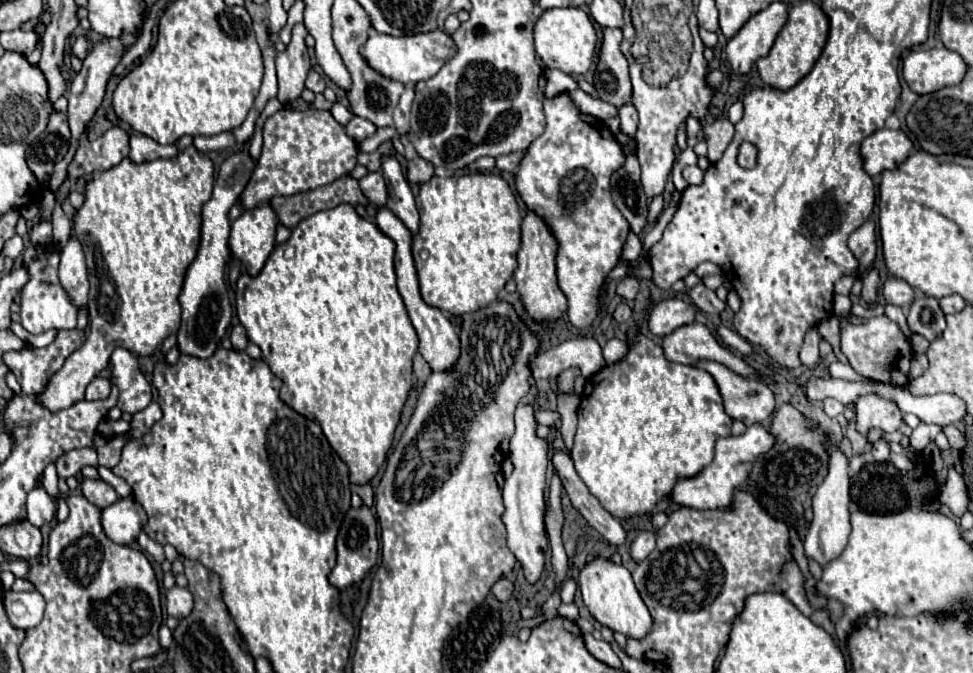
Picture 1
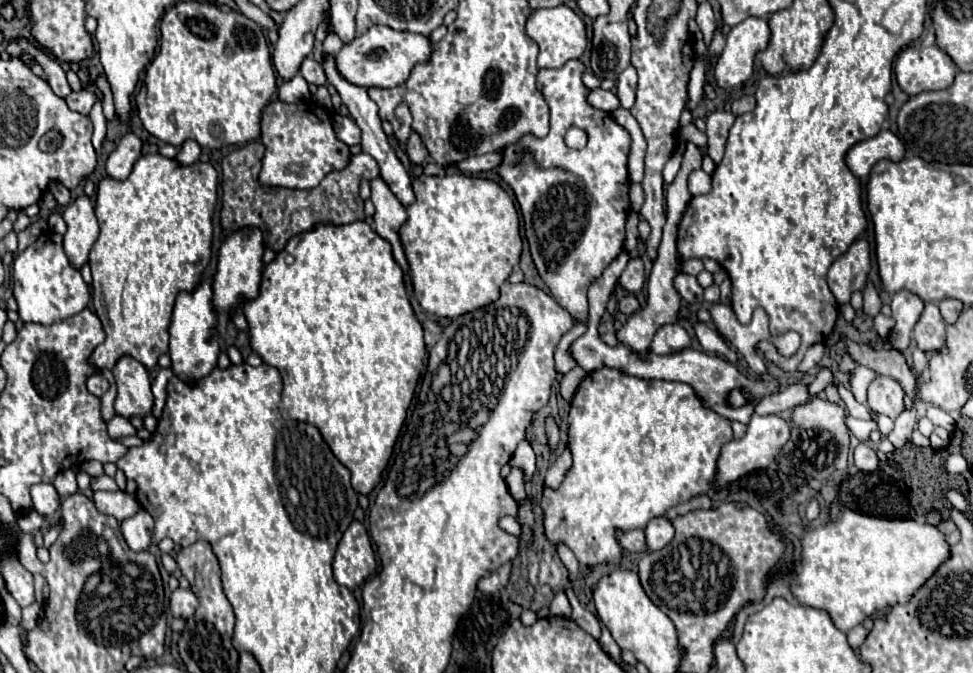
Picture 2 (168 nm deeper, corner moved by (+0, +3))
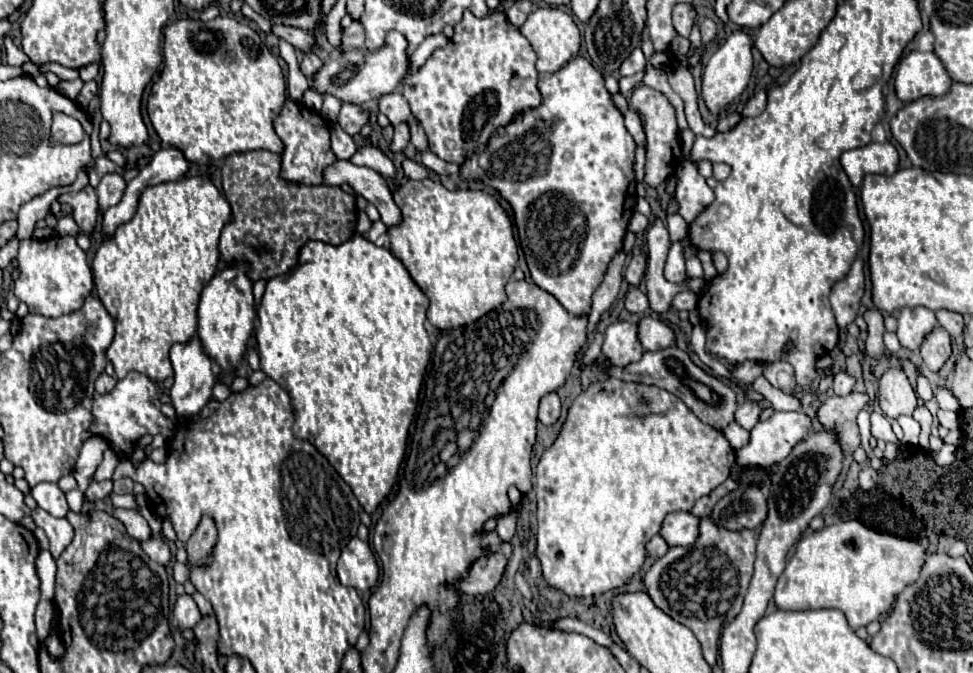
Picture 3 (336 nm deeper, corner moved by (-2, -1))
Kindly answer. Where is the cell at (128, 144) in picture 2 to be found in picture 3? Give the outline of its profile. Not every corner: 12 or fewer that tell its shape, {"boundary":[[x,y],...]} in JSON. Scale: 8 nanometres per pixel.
{"boundary":[[106,174],[96,186],[98,210],[118,204],[126,182]]}

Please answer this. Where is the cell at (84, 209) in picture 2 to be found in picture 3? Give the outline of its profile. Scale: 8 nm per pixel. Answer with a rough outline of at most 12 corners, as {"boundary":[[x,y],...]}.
{"boundary":[[88,184],[66,196],[80,230],[92,234],[98,216],[98,198]]}

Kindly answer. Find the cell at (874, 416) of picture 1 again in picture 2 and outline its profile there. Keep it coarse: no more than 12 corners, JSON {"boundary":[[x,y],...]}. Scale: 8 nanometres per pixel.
{"boundary":[[878,376],[868,388],[868,406],[892,420],[904,410],[904,390]]}

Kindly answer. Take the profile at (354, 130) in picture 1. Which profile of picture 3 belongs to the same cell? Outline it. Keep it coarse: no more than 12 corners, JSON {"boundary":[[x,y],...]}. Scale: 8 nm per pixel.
{"boundary":[[332,126],[332,152],[338,160],[350,160],[356,152],[352,136]]}

